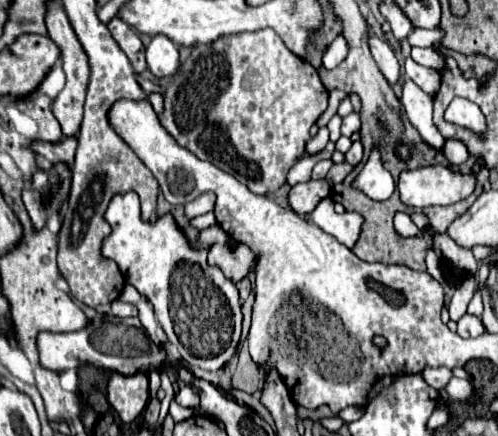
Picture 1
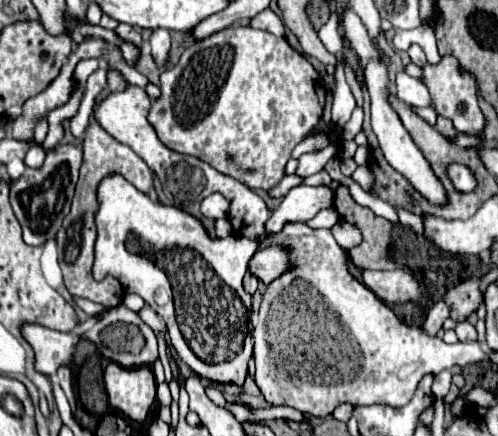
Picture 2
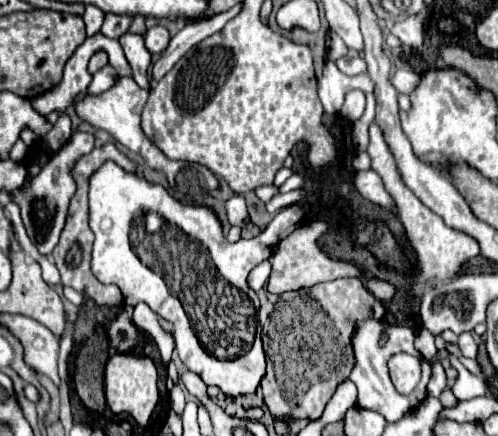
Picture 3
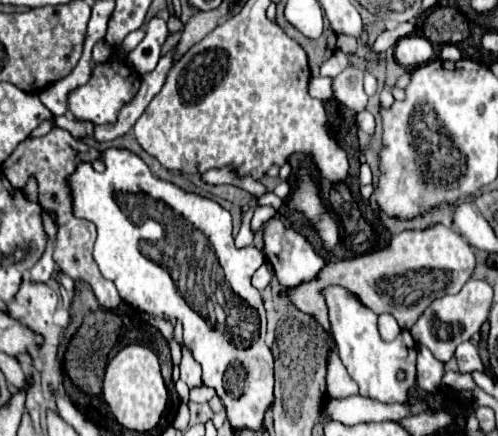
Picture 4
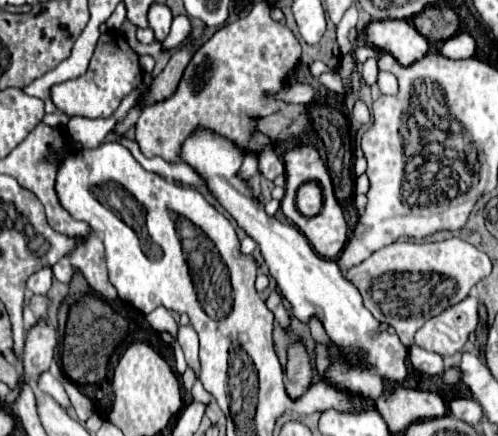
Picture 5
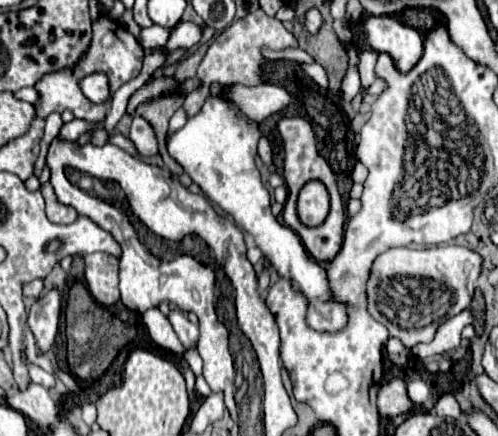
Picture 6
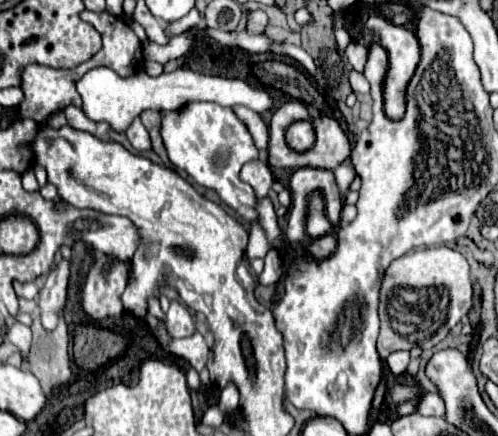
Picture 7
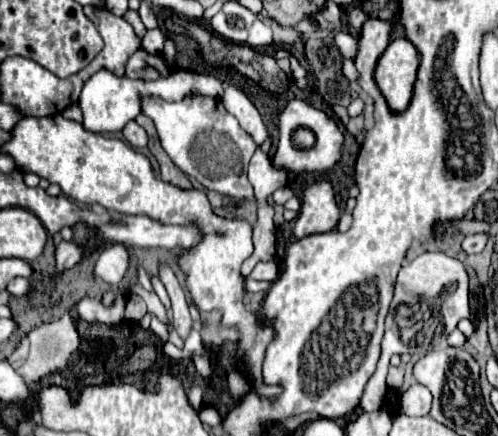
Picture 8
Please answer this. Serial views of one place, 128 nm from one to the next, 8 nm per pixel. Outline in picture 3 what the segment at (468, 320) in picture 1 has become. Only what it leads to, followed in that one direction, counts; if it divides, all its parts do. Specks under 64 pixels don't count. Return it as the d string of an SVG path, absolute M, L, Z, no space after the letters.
M462 332L462 334L458 336L458 346L460 346L460 350L462 350L464 356L476 358L478 346L476 346L476 338L472 336L472 332Z

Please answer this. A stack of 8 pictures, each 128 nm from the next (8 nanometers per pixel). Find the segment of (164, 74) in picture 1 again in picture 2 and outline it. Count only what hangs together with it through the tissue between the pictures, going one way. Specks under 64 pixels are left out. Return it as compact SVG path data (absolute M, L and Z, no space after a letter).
M158 28L150 36L150 46L152 46L152 58L158 68L164 68L170 58L170 34L164 28Z

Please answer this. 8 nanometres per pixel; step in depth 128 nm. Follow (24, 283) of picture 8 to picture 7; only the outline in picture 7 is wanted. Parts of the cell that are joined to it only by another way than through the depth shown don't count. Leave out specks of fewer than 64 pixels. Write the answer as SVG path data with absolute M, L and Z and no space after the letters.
M16 282L16 284L14 284L14 290L16 290L16 294L18 294L20 298L32 300L32 298L36 298L36 294L38 294L38 290L40 290L40 288L38 288L34 282L26 282L26 284Z

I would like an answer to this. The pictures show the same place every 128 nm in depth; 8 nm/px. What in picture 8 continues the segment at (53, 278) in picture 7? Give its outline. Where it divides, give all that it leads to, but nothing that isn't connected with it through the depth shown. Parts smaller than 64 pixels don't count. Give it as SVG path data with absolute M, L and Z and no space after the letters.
M60 242L56 248L56 272L62 274L80 262L82 248L74 242Z

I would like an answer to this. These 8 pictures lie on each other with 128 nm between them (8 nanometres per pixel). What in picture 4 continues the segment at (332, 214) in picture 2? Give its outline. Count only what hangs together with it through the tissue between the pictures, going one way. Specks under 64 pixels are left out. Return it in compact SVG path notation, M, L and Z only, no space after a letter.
M432 224L424 230L404 230L394 236L386 248L368 252L366 256L328 262L324 272L320 272L320 280L310 280L308 284L300 284L300 288L284 288L280 296L288 298L296 308L312 314L318 324L328 330L330 326L326 320L322 292L324 288L338 284L358 294L362 304L376 314L388 312L398 320L400 328L412 328L432 300L444 294L456 294L472 276L474 266L476 256L470 244L452 228L446 228L444 224Z

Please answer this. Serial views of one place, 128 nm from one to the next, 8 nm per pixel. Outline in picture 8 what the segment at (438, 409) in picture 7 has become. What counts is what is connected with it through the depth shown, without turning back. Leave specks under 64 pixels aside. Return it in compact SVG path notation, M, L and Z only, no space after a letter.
M422 384L410 386L400 394L400 410L408 416L428 416L432 408L432 394Z

